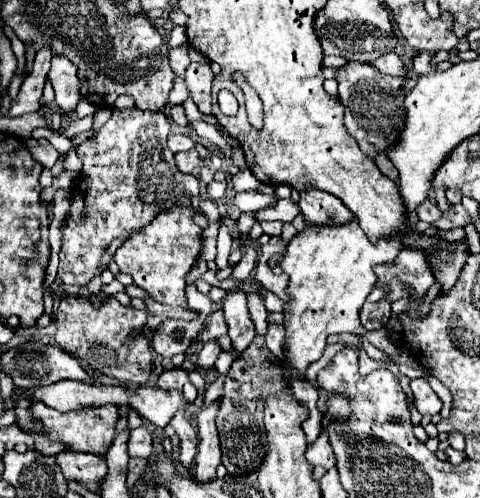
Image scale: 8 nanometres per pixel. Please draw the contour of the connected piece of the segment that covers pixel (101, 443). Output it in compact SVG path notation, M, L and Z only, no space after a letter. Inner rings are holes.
M34 401L32 413L34 413L38 419L42 419L44 431L46 431L46 435L50 435L50 439L60 439L60 441L68 443L74 451L96 453L96 455L108 453L108 449L110 449L112 443L114 443L116 423L118 423L118 419L120 419L116 405L104 405L104 407L90 407L90 409L82 409L82 411L60 413L60 411L56 411L56 409L46 407L46 405L40 403L40 401Z

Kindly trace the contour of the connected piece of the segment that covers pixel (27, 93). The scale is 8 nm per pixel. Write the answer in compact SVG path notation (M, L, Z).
M42 47L38 51L38 55L34 57L34 65L32 65L30 73L26 75L22 87L20 87L18 99L12 103L10 117L20 117L24 113L38 111L42 87L46 83L46 75L48 75L48 69L50 69L50 59L52 59L50 47Z

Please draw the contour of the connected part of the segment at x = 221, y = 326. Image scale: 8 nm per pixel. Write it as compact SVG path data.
M218 305L216 309L214 309L214 313L208 317L208 321L206 321L208 325L206 325L206 329L200 333L200 341L210 341L210 339L216 339L216 337L220 337L220 335L224 335L224 333L228 333L228 325L226 325L226 319L224 319L224 315L222 315L222 305Z

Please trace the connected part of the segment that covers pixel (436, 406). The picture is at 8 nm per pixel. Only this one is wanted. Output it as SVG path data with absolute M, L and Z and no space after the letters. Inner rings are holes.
M412 379L410 383L414 397L416 397L416 409L422 415L438 415L442 409L442 401L440 397L432 391L432 387L428 385L426 379Z

